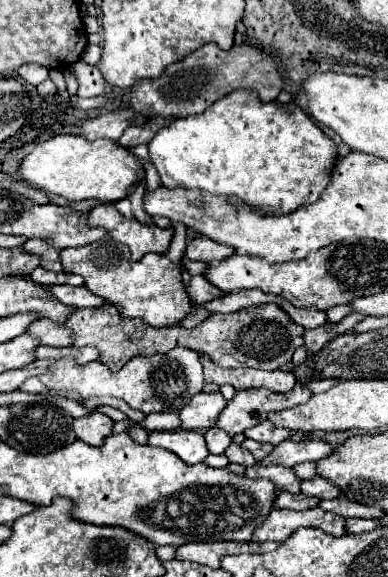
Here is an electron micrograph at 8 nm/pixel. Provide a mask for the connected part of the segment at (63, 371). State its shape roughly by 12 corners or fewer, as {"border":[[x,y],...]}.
{"border":[[198,352],[54,362],[40,382],[82,400],[112,396],[178,414],[202,392]]}

